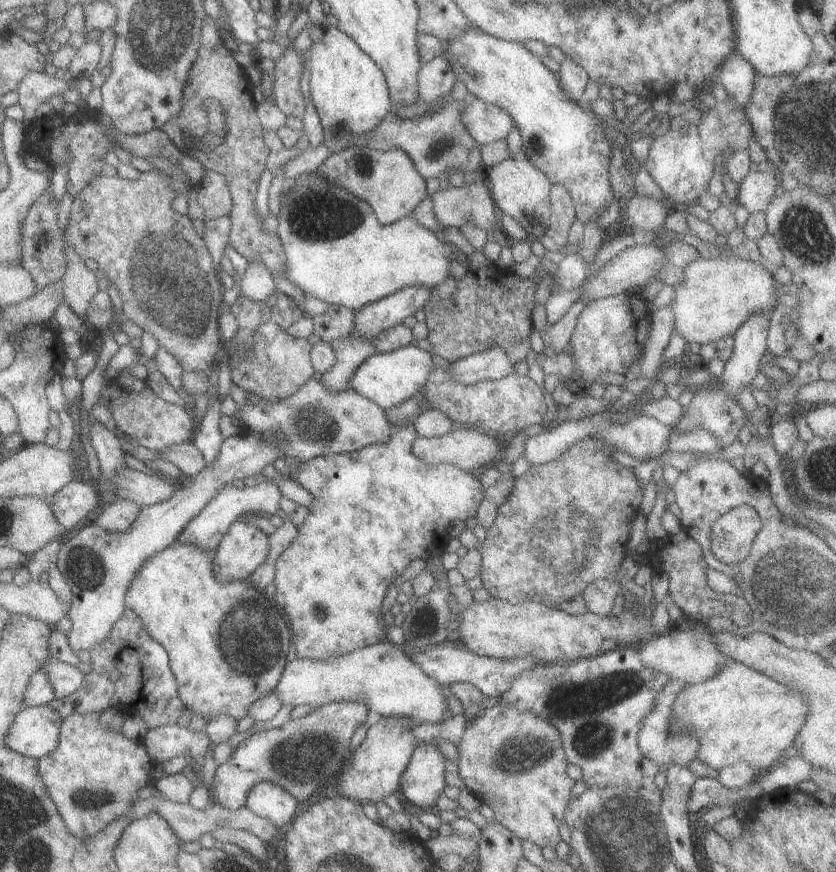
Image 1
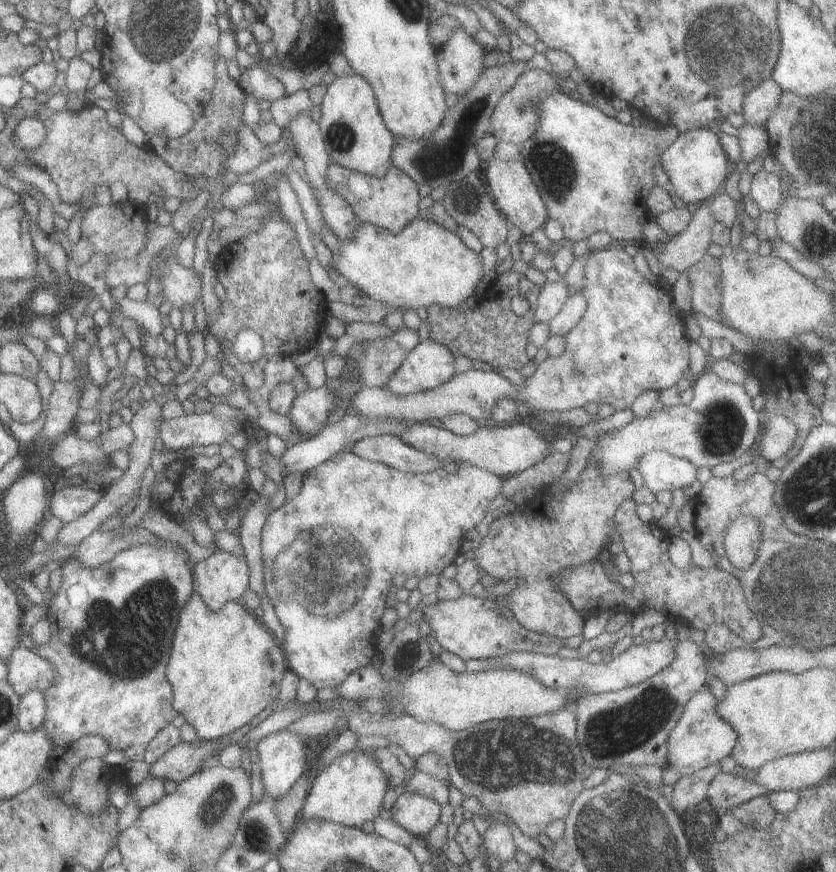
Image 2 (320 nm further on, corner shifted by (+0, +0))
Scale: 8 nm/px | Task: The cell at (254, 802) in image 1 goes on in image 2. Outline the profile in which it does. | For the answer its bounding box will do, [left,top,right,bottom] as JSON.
[258,729,306,798]

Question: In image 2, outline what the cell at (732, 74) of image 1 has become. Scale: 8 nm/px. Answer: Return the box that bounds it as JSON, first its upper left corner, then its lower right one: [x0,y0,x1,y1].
[740,78,782,126]

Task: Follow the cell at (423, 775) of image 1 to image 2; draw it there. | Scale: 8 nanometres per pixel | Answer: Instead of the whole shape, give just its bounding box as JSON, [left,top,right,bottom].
[389,791,439,841]

